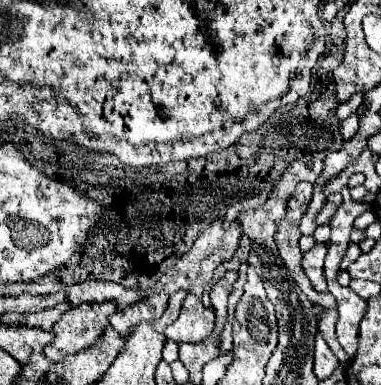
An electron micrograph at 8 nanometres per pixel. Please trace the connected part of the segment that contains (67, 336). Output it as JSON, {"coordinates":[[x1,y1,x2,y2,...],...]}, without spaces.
{"coordinates":[[106,301,106,303,90,303,90,307,82,309,84,309,82,317,68,317,66,313,52,327,52,333,56,335,52,347,58,351,46,351,44,357,48,357,54,363,60,363,64,361,66,355,76,355,102,339,104,327,110,325,108,317,116,313,116,305,112,301]]}

